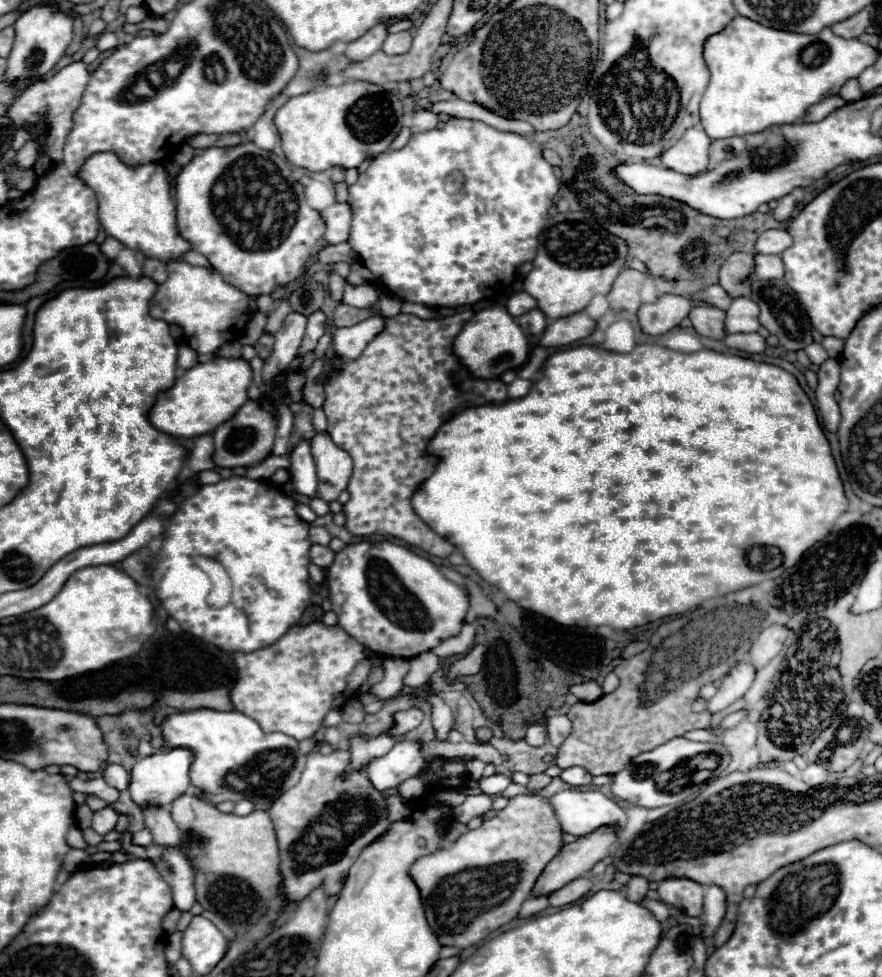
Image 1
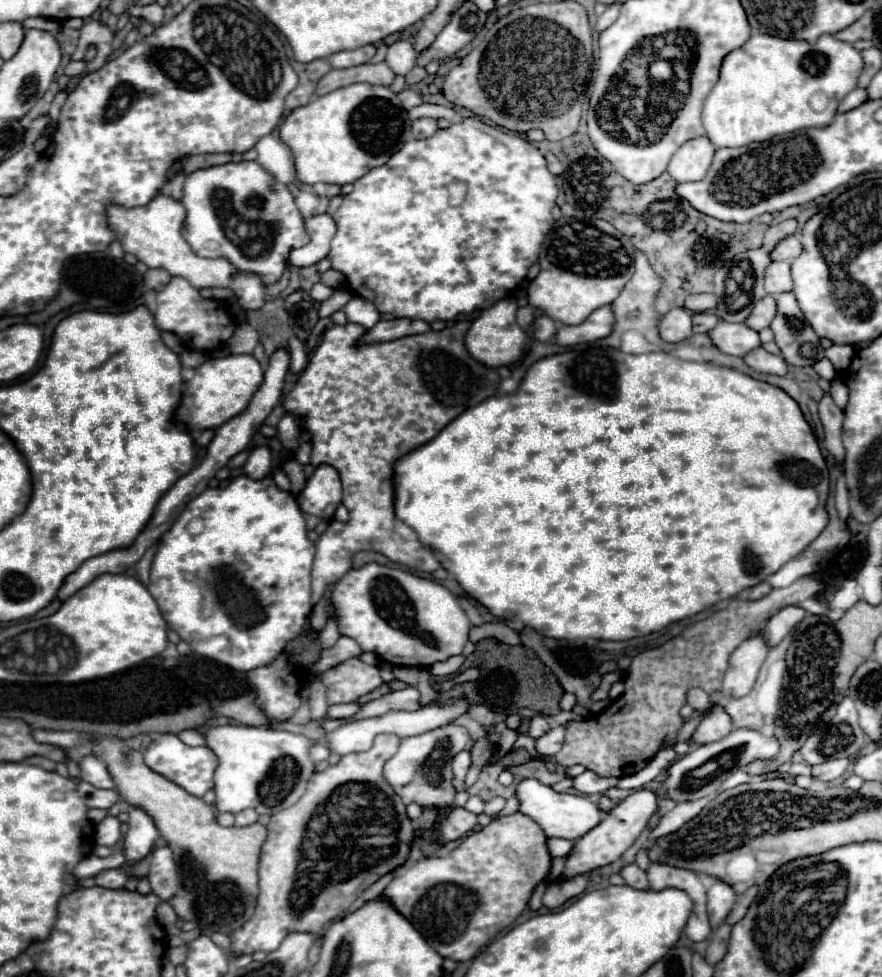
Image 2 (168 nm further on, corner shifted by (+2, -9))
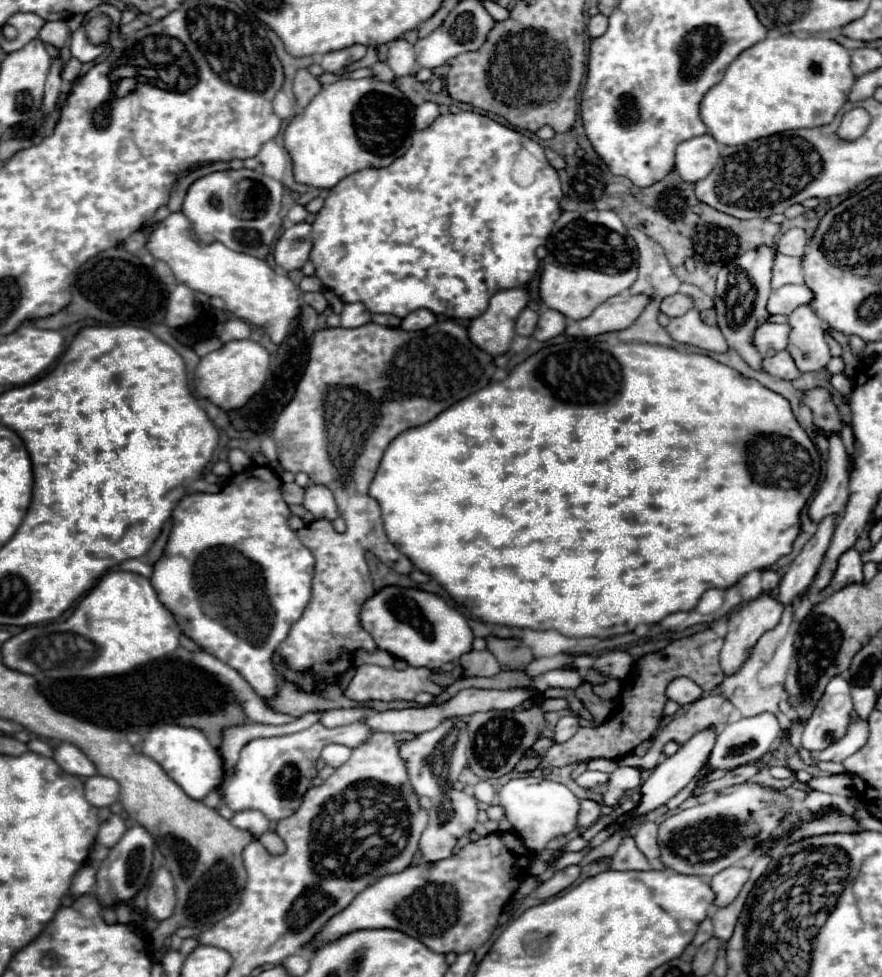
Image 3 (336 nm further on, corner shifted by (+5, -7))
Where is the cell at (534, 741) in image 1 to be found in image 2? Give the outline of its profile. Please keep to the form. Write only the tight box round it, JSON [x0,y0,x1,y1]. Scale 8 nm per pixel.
[536,726,566,756]

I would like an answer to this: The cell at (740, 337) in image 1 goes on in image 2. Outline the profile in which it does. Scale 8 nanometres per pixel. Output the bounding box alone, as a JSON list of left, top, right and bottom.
[744,350,788,376]

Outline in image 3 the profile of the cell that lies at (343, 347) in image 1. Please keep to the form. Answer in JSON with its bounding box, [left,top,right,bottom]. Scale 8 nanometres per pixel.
[399,310,437,332]

